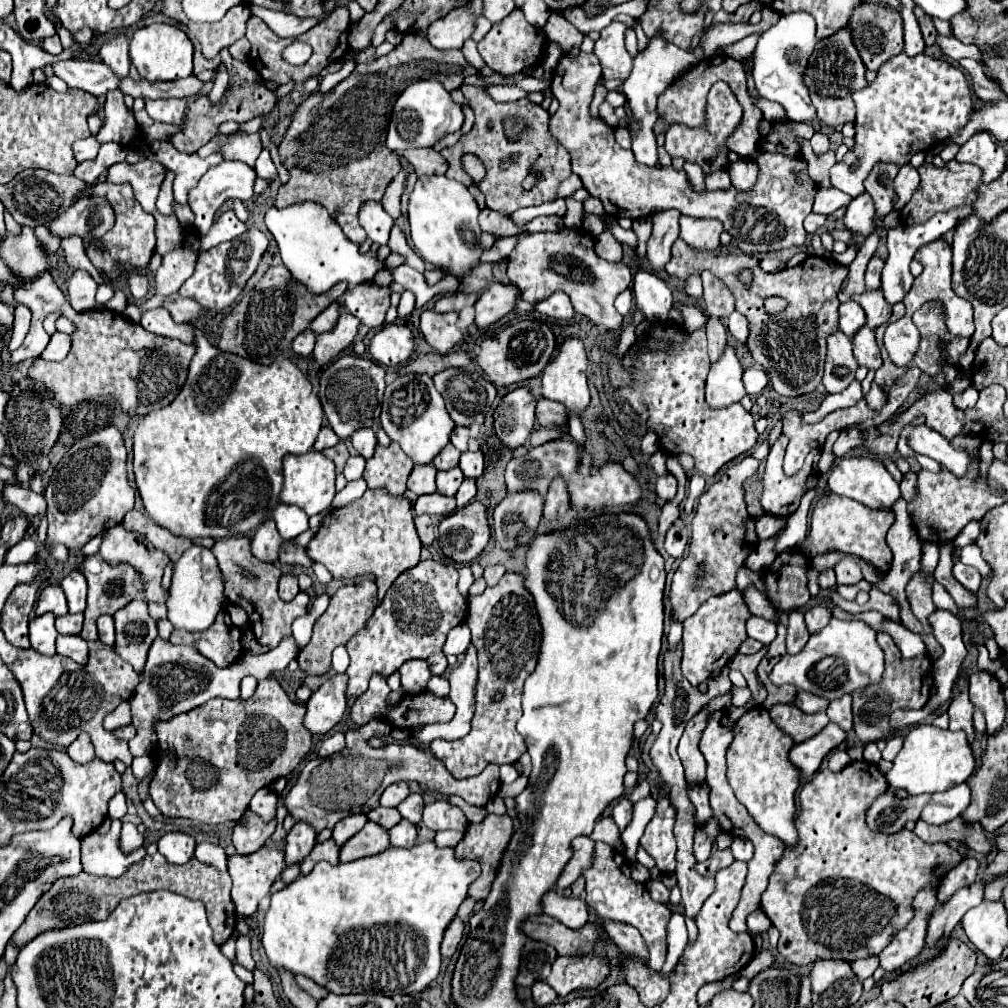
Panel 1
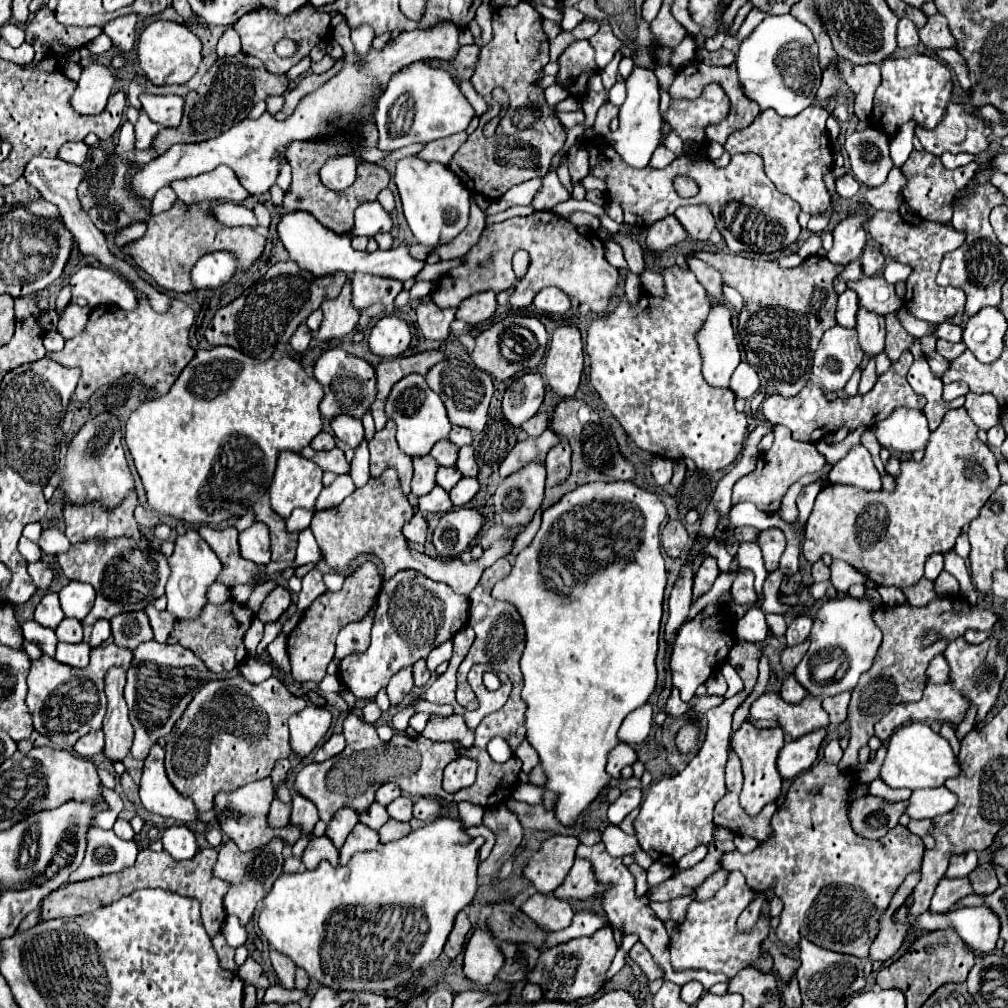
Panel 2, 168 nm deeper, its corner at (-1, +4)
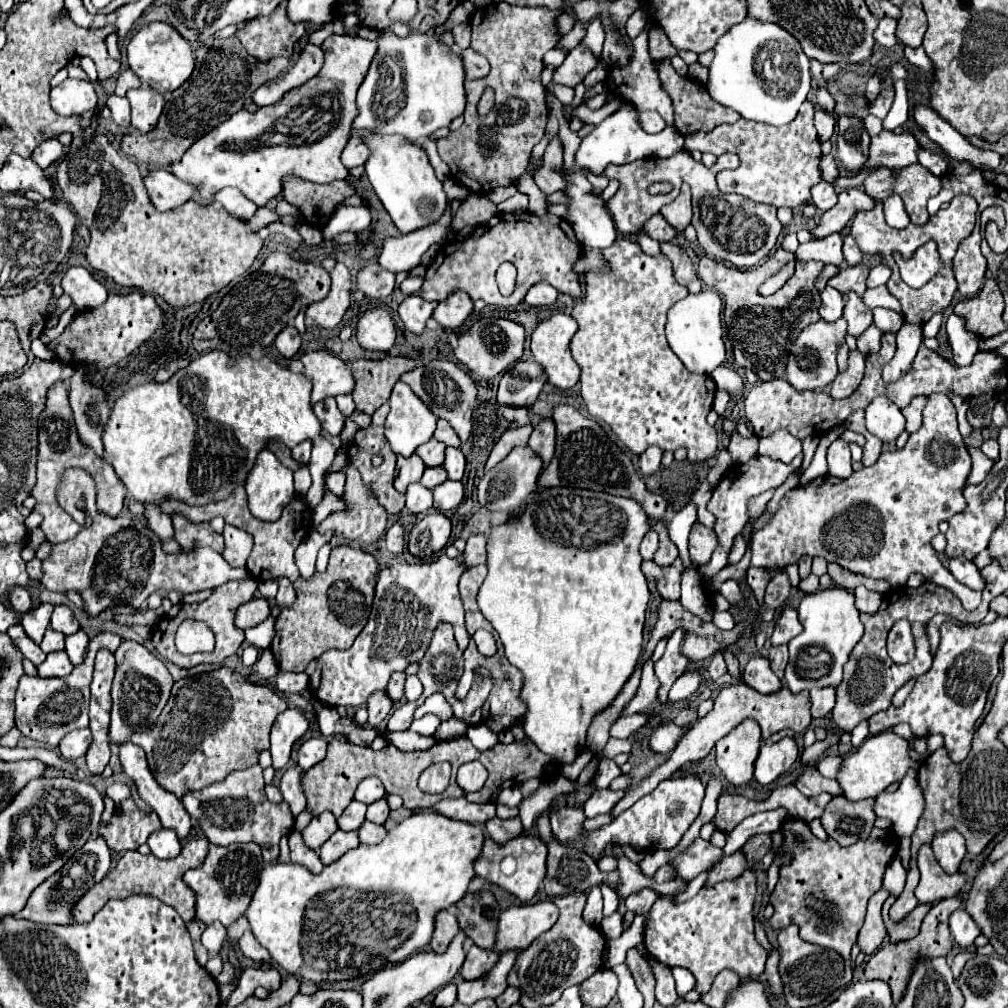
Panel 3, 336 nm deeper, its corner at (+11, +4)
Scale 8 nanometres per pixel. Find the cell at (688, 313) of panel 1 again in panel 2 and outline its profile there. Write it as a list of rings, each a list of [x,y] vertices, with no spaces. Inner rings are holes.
[[[645,270],[643,272],[643,278],[641,278],[645,290],[653,296],[665,296],[665,282],[663,282],[663,276],[659,272],[649,272]]]

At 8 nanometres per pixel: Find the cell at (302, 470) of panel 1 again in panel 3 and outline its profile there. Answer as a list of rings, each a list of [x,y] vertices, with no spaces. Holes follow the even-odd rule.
[[[261,450],[247,474],[245,490],[249,512],[263,522],[275,522],[281,510],[295,498],[293,472],[273,452]]]

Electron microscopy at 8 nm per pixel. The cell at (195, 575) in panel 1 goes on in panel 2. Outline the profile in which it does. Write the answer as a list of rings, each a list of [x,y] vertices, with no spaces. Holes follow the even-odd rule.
[[[187,530],[187,534],[179,536],[175,542],[175,550],[169,556],[171,576],[167,580],[167,612],[171,612],[177,620],[195,620],[201,616],[203,608],[207,606],[207,590],[217,580],[221,572],[221,562],[215,552],[203,542],[197,530]]]

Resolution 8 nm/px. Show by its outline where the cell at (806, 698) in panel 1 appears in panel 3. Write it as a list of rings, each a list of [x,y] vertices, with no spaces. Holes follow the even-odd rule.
[[[765,656],[751,658],[745,664],[743,672],[741,672],[741,680],[747,686],[751,686],[753,690],[761,692],[761,694],[771,694],[771,692],[775,692],[775,690],[781,688],[781,680],[769,668],[769,660]]]

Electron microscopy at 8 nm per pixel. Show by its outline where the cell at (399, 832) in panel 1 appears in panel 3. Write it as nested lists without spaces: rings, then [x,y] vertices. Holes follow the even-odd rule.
[[[363,822],[361,828],[357,830],[357,834],[359,834],[361,844],[379,844],[387,832],[383,826],[377,826],[373,822]]]

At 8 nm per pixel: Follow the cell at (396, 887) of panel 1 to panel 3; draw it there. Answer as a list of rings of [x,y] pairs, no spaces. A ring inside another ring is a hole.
[[[435,812],[413,814],[393,826],[381,844],[361,844],[325,866],[317,876],[293,862],[265,866],[245,916],[257,942],[269,950],[271,958],[281,968],[299,980],[321,984],[365,976],[379,968],[403,962],[429,944],[435,914],[453,906],[467,894],[467,886],[475,876],[473,864],[481,856],[483,842],[485,832],[477,824],[451,820]],[[337,888],[351,890],[355,896],[333,894],[333,900],[325,900],[325,894],[335,892]]]

